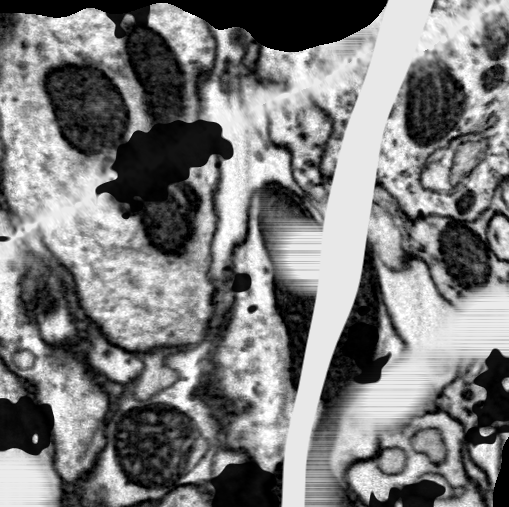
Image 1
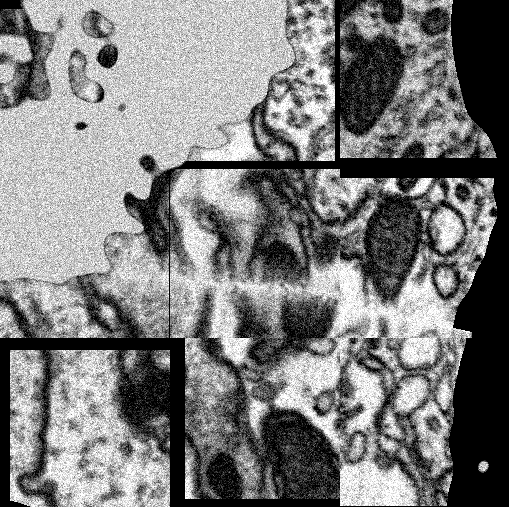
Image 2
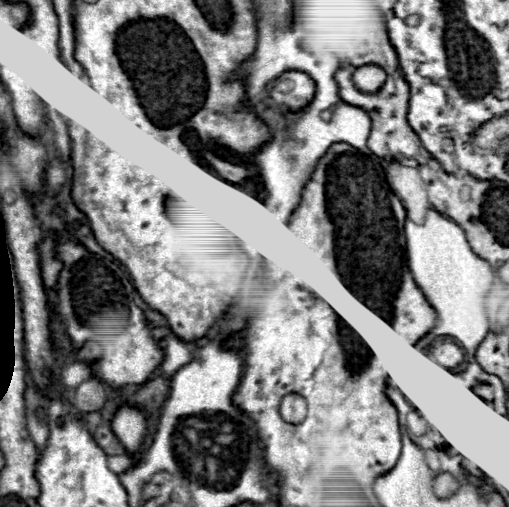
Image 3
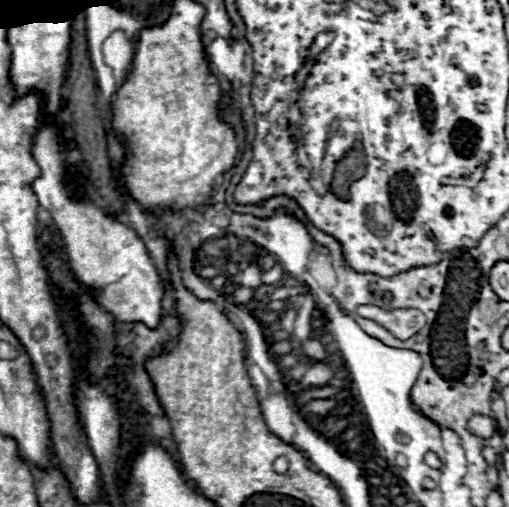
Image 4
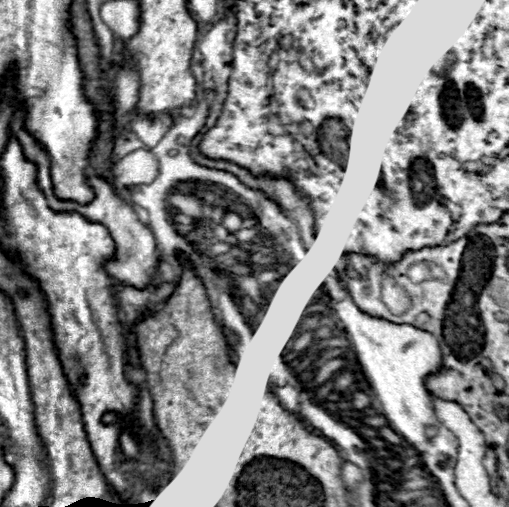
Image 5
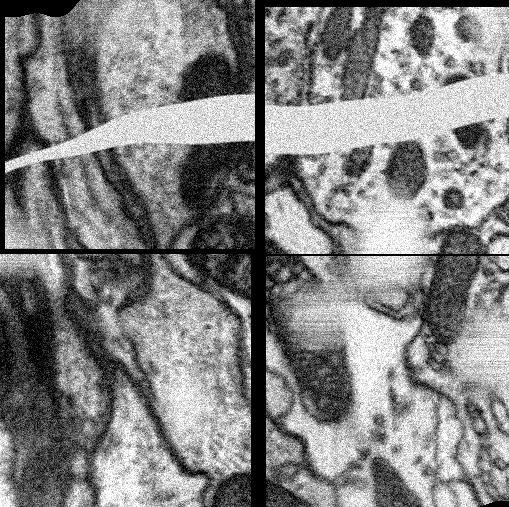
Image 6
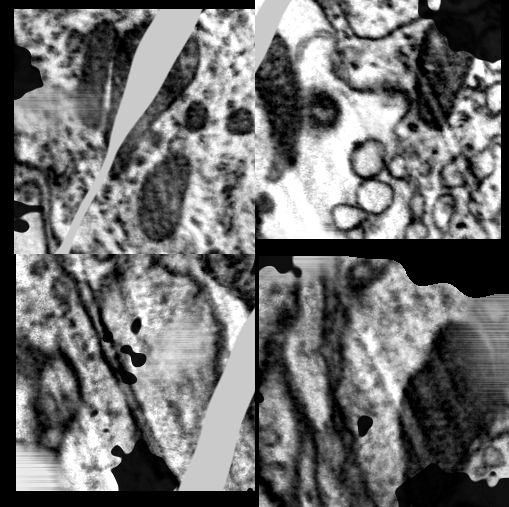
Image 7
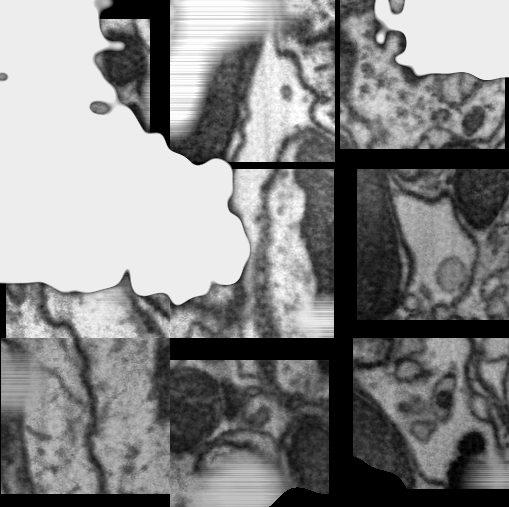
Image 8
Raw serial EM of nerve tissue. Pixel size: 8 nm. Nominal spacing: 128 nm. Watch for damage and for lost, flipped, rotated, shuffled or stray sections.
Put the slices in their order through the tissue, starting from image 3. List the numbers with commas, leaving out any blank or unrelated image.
3, 1, 8, 2, 7, 6, 4, 5

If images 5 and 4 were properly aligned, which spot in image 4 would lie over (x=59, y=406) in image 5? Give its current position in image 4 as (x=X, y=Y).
(x=82, y=463)

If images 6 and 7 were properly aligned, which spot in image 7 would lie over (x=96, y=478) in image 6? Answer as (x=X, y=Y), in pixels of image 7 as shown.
(x=67, y=468)

